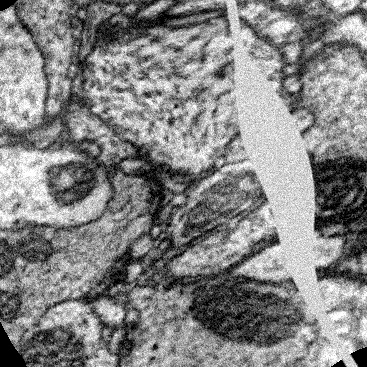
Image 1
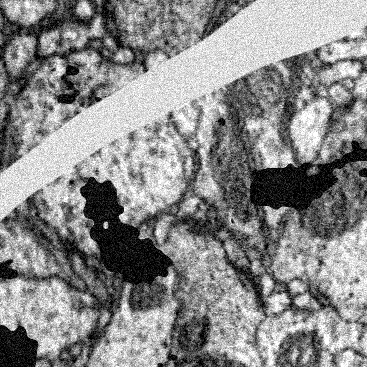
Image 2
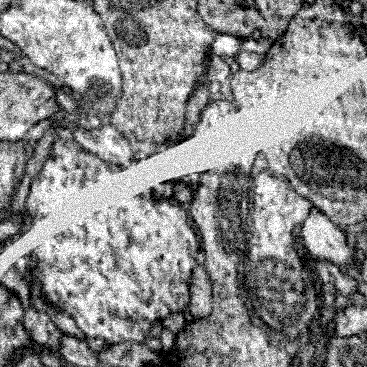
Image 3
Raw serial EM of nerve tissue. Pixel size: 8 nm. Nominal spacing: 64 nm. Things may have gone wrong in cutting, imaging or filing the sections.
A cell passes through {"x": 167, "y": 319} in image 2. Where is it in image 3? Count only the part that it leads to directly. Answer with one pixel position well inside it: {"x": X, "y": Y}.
{"x": 67, "y": 37}

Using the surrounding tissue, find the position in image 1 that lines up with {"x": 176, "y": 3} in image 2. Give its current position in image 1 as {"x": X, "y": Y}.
{"x": 362, "y": 113}

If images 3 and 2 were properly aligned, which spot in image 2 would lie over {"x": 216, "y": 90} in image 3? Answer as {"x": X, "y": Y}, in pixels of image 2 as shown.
{"x": 257, "y": 264}

